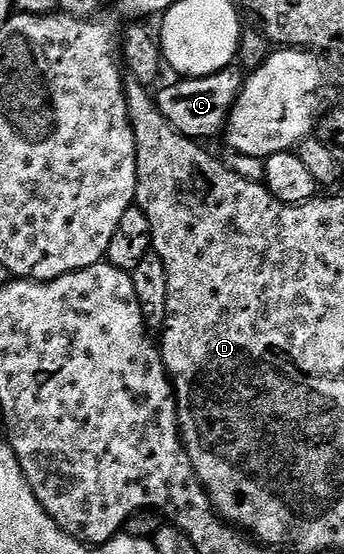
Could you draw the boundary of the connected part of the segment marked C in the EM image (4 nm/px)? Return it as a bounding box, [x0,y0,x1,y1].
[157,66,245,142]

